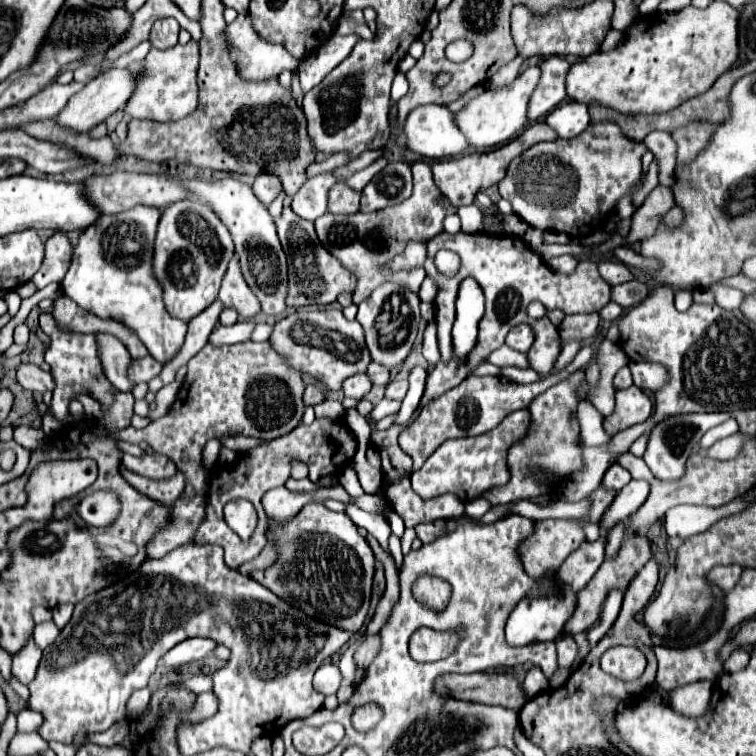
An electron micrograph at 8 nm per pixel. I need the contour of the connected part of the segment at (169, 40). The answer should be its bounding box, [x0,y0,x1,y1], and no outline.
[150,17,178,49]

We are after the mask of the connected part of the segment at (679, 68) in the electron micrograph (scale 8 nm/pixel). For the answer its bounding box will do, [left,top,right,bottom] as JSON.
[566,1,740,113]

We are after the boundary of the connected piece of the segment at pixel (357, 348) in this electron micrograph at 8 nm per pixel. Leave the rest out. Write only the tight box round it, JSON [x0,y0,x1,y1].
[270,309,370,391]

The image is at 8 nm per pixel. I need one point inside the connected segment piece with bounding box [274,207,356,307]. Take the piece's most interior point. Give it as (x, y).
(314, 276)

